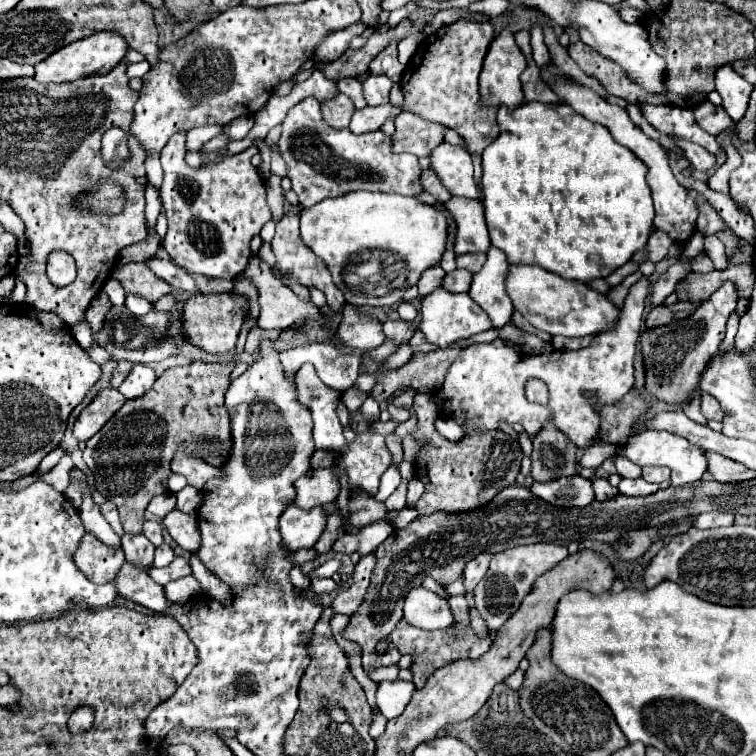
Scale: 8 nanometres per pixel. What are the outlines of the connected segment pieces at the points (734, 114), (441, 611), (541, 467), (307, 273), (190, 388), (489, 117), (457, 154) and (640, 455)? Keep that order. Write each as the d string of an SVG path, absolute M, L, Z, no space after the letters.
M721 66L717 70L715 84L717 84L717 92L723 98L721 106L725 108L725 112L733 122L739 122L745 116L745 110L749 106L753 86L739 74L735 74L731 66Z
M419 586L409 590L405 598L405 620L421 630L449 628L453 624L453 612L447 598L437 596L435 592Z
M547 426L543 434L533 438L531 476L535 482L549 482L575 474L577 448L563 440L555 426Z
M291 206L289 212L283 216L283 220L277 224L277 232L275 232L275 238L271 242L271 248L273 248L275 258L277 258L277 268L283 270L285 276L299 280L303 286L315 286L317 290L321 290L327 296L327 304L333 310L339 310L343 306L345 298L343 298L343 294L339 294L339 288L333 284L331 272L327 270L325 262L321 258L317 258L313 254L313 250L309 250L303 244L303 240L299 236L299 216L301 216L301 206Z
M191 362L189 366L177 366L171 370L165 370L153 384L153 388L143 394L141 398L127 400L117 414L95 434L87 440L87 448L83 450L83 460L87 468L95 476L97 490L113 500L119 508L119 517L127 534L139 534L142 532L143 512L147 504L155 494L167 492L167 476L171 474L171 460L179 446L189 446L189 454L201 458L203 462L223 468L227 464L227 458L231 456L231 418L223 404L223 396L231 384L231 372L235 368L235 362Z
M461 18L449 26L439 28L435 34L421 42L419 50L413 54L403 72L403 78L399 82L403 90L403 104L383 104L377 108L367 106L363 110L355 110L349 130L353 134L375 132L387 120L395 120L401 112L411 112L429 122L439 122L447 128L453 128L467 142L467 150L471 154L481 154L485 146L489 146L499 136L499 108L479 102L479 72L493 38L495 30L489 22L473 22Z
M443 142L431 152L431 168L453 196L475 200L483 198L479 186L473 180L473 164L467 150Z
M643 430L643 432L631 436L627 446L617 448L617 454L627 456L629 460L633 460L639 466L667 466L667 468L671 468L671 486L693 484L693 482L701 480L703 474L707 472L705 450L691 444L687 438L681 438L677 434L671 434L671 432Z

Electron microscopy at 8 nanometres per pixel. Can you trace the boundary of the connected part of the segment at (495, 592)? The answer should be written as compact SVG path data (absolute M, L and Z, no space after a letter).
M531 544L531 546L517 546L517 548L509 548L503 550L499 554L493 556L489 572L483 576L483 580L475 586L473 594L475 594L475 608L481 614L481 618L485 620L489 630L499 630L509 618L511 614L519 608L521 600L531 592L533 582L545 574L547 570L551 570L553 566L557 566L561 560L565 560L567 548L565 546L557 546L557 544Z

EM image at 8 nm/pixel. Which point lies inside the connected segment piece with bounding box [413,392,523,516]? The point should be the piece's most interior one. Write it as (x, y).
(462, 477)

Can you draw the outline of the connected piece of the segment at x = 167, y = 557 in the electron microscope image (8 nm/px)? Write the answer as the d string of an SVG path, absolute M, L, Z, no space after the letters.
M161 544L159 548L155 548L155 566L159 566L159 568L167 566L173 558L175 558L175 554L169 544Z

